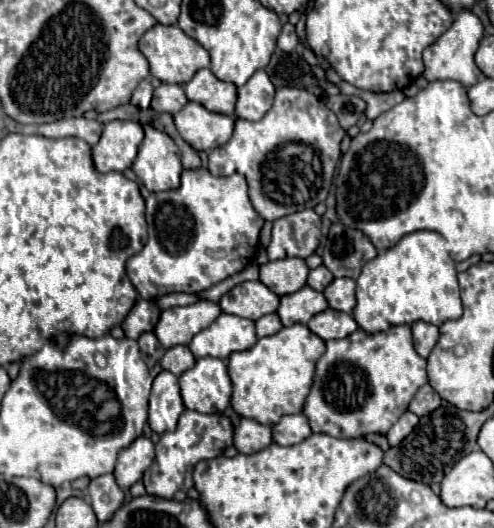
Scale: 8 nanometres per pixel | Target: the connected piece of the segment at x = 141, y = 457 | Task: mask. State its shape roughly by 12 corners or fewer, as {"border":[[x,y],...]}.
{"border":[[138,437],[116,461],[126,491],[152,465],[154,443]]}

